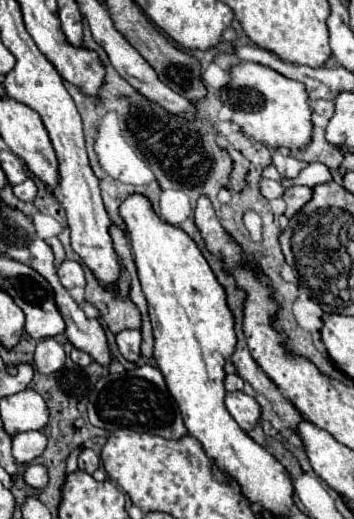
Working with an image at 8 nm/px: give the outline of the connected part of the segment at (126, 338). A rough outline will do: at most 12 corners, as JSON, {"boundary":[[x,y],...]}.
{"boundary":[[124,329],[116,335],[120,353],[138,361],[142,335],[138,329]]}

